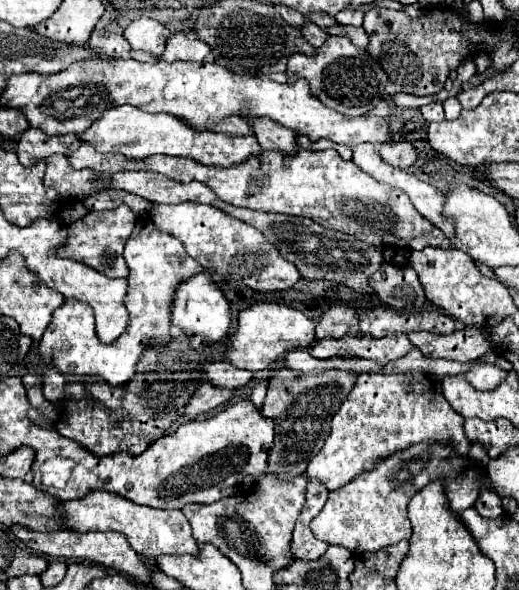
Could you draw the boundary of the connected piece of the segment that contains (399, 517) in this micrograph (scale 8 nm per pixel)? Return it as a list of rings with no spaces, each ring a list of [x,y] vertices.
[[[415,443],[407,451],[397,451],[397,455],[381,459],[373,471],[357,475],[349,485],[329,491],[325,507],[311,521],[311,531],[317,539],[327,541],[329,545],[343,545],[353,553],[395,545],[411,537],[411,523],[407,517],[409,499],[435,479],[445,481],[451,511],[455,513],[473,507],[483,489],[493,491],[493,483],[489,483],[485,471],[475,469],[467,457],[457,461],[455,449],[447,443]]]

